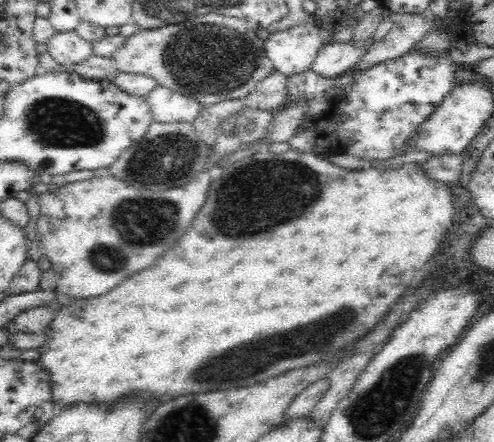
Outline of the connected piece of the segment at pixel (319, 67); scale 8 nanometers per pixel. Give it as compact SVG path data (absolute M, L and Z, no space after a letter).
M373 36L366 40L332 40L318 51L311 70L325 77L339 75L357 65L369 53L372 44Z

